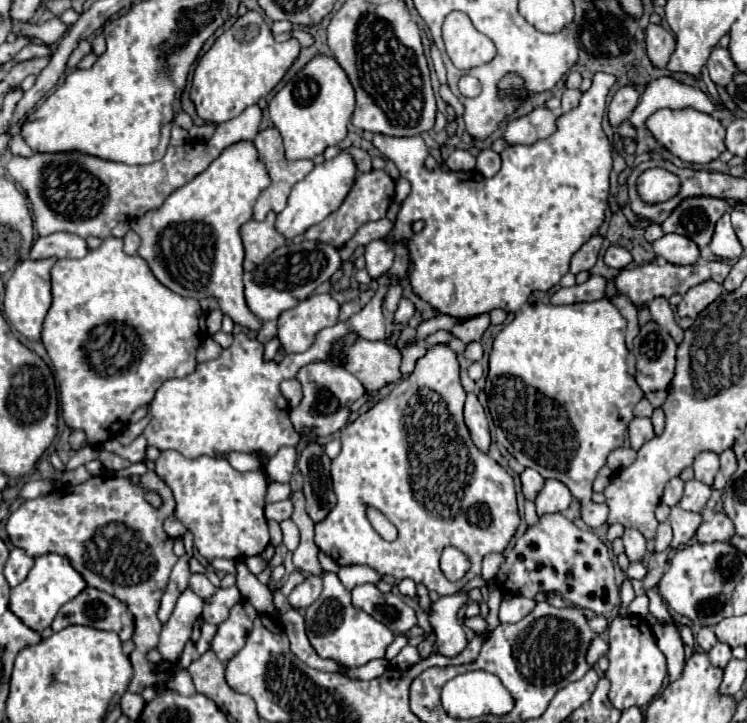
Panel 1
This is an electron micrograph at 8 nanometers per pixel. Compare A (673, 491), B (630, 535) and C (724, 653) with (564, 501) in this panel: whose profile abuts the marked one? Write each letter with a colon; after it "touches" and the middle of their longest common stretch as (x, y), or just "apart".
A: apart
B: apart
C: apart

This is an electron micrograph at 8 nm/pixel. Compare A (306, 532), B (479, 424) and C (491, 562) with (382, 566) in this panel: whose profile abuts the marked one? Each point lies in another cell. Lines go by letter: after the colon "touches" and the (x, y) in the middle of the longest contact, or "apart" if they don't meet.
A: touches (314, 538)
B: touches (468, 429)
C: touches (486, 555)

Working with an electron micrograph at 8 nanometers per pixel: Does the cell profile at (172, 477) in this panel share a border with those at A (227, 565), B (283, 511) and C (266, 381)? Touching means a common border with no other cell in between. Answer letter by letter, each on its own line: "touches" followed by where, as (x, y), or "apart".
A: touches (224, 557)
B: touches (264, 513)
C: touches (194, 457)

